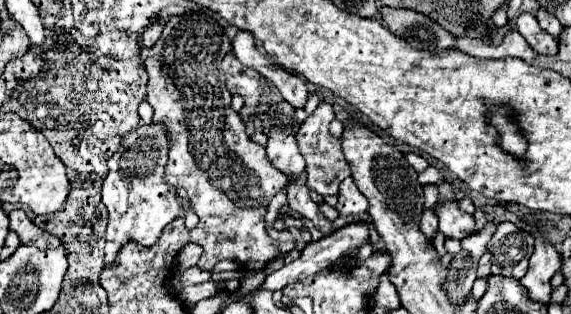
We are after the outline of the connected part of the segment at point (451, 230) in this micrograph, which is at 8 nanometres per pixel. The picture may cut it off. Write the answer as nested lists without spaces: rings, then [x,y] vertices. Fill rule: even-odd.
[[[447,202],[441,206],[441,210],[437,212],[439,216],[439,230],[453,240],[461,240],[469,234],[475,232],[475,218],[467,212],[463,212],[455,202]]]

